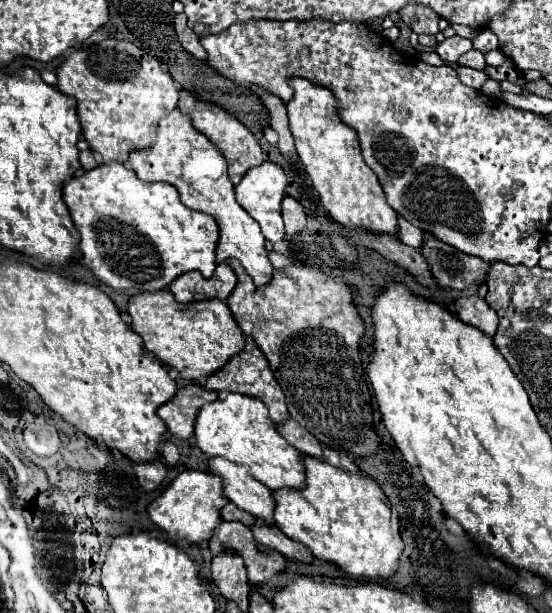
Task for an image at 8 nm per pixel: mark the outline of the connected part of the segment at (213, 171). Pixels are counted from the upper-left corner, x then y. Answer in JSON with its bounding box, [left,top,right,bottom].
[127,110,273,286]

